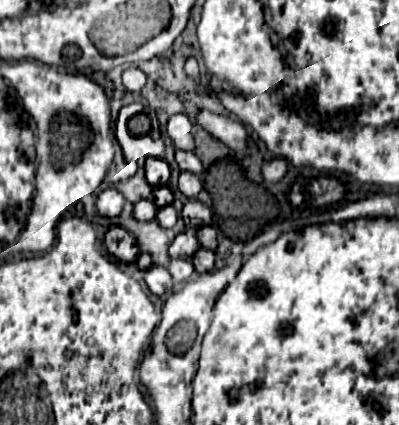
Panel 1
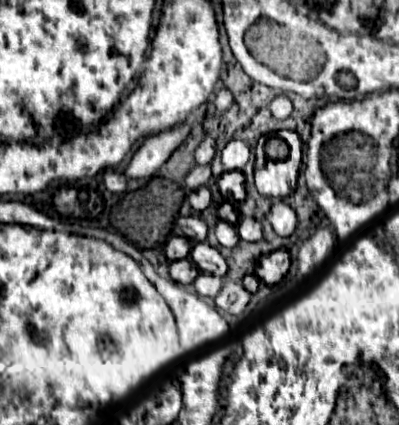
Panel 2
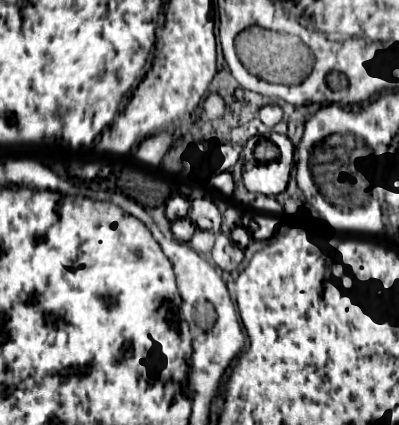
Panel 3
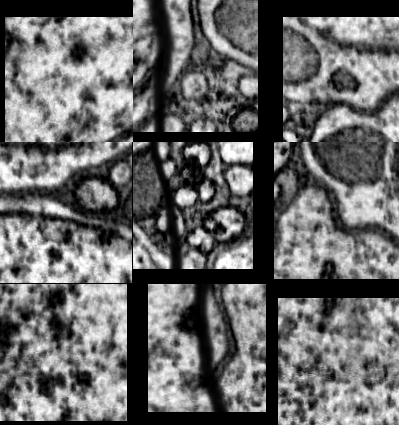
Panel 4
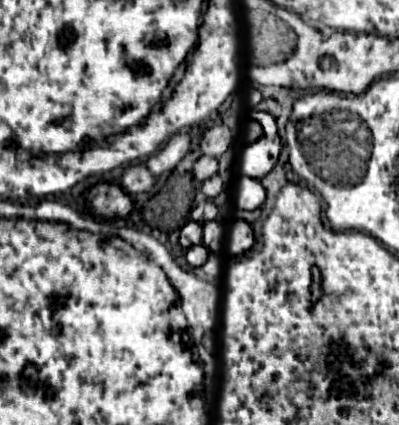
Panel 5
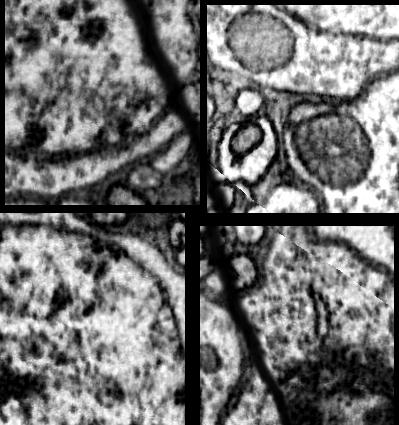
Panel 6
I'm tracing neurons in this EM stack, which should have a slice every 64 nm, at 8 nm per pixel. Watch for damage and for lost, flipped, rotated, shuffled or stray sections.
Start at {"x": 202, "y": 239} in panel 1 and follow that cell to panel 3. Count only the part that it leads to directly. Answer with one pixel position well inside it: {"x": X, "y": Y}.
{"x": 178, "y": 208}

